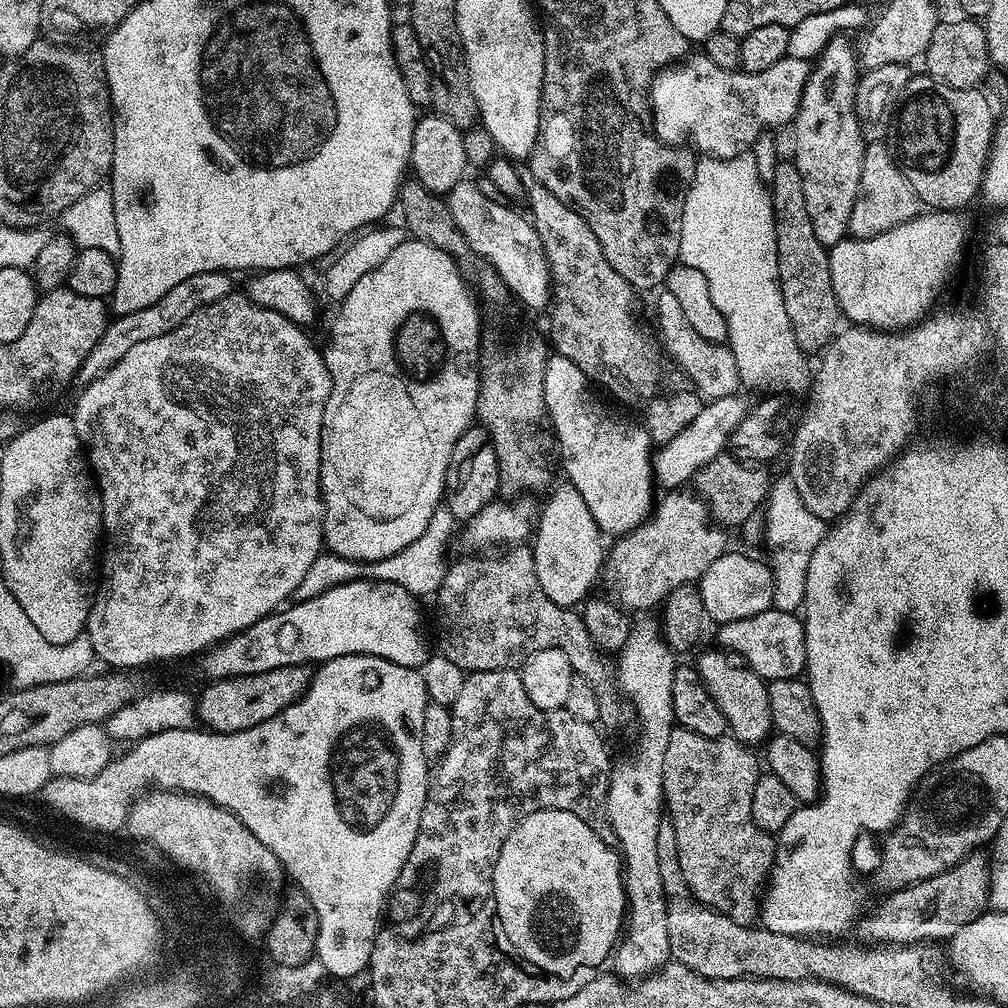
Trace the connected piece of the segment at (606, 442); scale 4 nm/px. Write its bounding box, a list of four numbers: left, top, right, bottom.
[542,355,654,538]

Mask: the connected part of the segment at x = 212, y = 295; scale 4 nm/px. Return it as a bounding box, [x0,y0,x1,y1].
[75,271,233,386]

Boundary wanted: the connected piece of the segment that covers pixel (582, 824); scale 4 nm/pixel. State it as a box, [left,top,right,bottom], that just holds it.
[492,808,626,982]

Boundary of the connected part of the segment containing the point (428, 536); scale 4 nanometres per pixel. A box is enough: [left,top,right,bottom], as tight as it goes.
[295,506,458,601]

